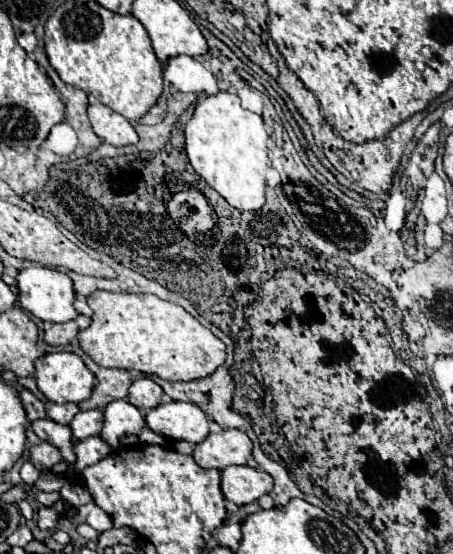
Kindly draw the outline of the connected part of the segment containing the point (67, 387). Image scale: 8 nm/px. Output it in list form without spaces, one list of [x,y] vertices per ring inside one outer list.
[[[47,353],[35,361],[39,391],[53,403],[81,403],[93,391],[93,373],[75,353]]]

